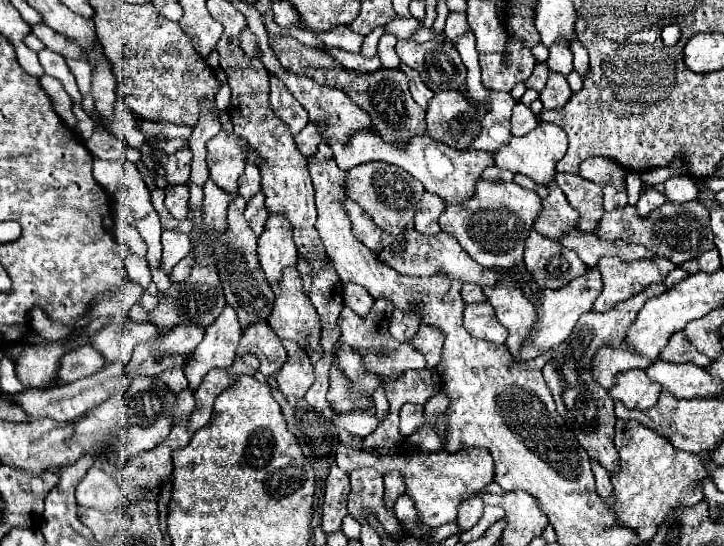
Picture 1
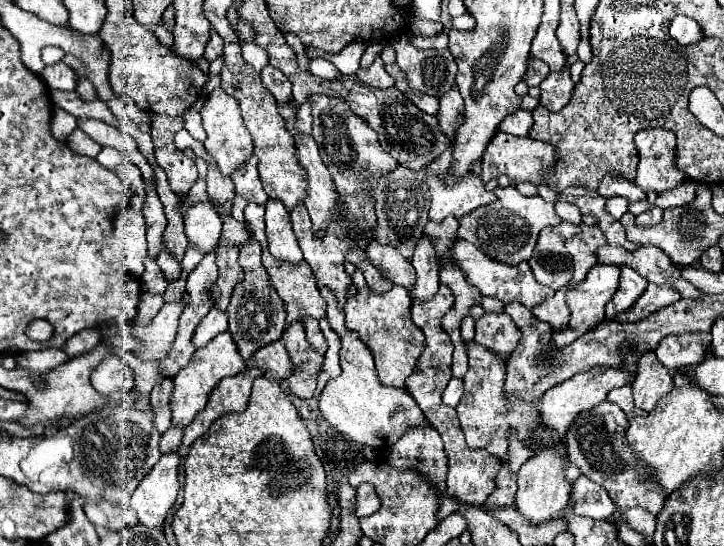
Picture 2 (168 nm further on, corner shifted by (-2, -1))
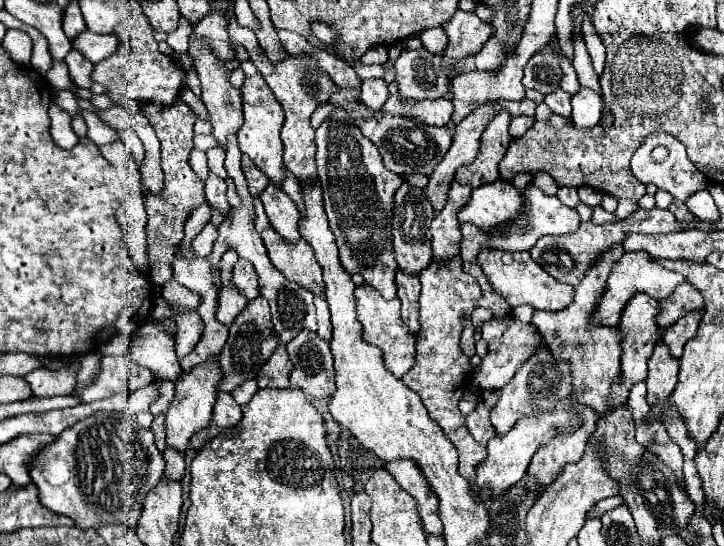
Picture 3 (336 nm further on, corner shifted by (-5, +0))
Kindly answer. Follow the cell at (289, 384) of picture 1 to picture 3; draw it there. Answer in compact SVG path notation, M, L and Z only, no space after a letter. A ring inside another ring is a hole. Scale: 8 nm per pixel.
M300 332L286 348L294 364L290 384L316 400L330 398L336 390L330 344L314 332Z

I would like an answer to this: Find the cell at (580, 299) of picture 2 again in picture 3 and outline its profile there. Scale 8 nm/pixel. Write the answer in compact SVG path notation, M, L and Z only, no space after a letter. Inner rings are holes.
M626 252L612 268L610 278L608 278L608 286L604 290L604 296L598 304L598 310L594 312L594 320L596 324L604 324L604 326L618 326L620 324L620 316L622 310L626 308L626 304L630 302L632 296L636 296L636 292L646 292L648 296L652 296L654 300L666 300L672 290L682 284L684 276L680 276L678 272L666 270L662 268L658 262L654 262L652 256L648 256L646 252Z

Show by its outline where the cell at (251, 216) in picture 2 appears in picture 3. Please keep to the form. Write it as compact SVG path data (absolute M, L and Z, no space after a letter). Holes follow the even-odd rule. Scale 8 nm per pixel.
M254 196L254 208L256 208L256 230L262 236L268 256L272 264L290 280L304 288L308 288L312 294L322 296L324 294L324 282L322 282L322 268L314 258L314 252L306 240L298 242L286 242L268 222L264 206L258 196Z

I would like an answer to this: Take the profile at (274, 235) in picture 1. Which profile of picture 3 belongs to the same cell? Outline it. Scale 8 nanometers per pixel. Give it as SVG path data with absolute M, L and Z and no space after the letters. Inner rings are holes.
M270 182L264 188L264 192L260 194L260 200L266 208L272 228L280 236L284 236L288 242L296 242L300 238L300 232L298 232L300 212L296 208L296 204L292 202L292 198L278 184Z

